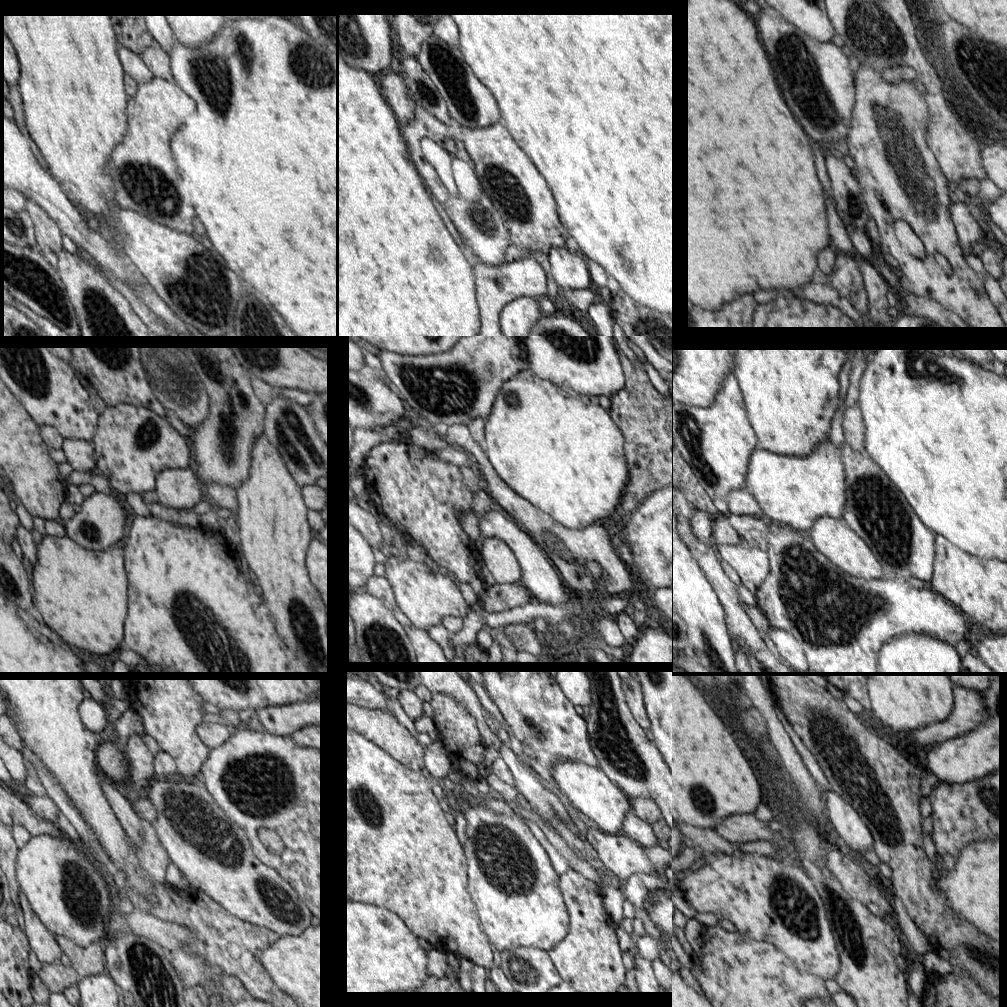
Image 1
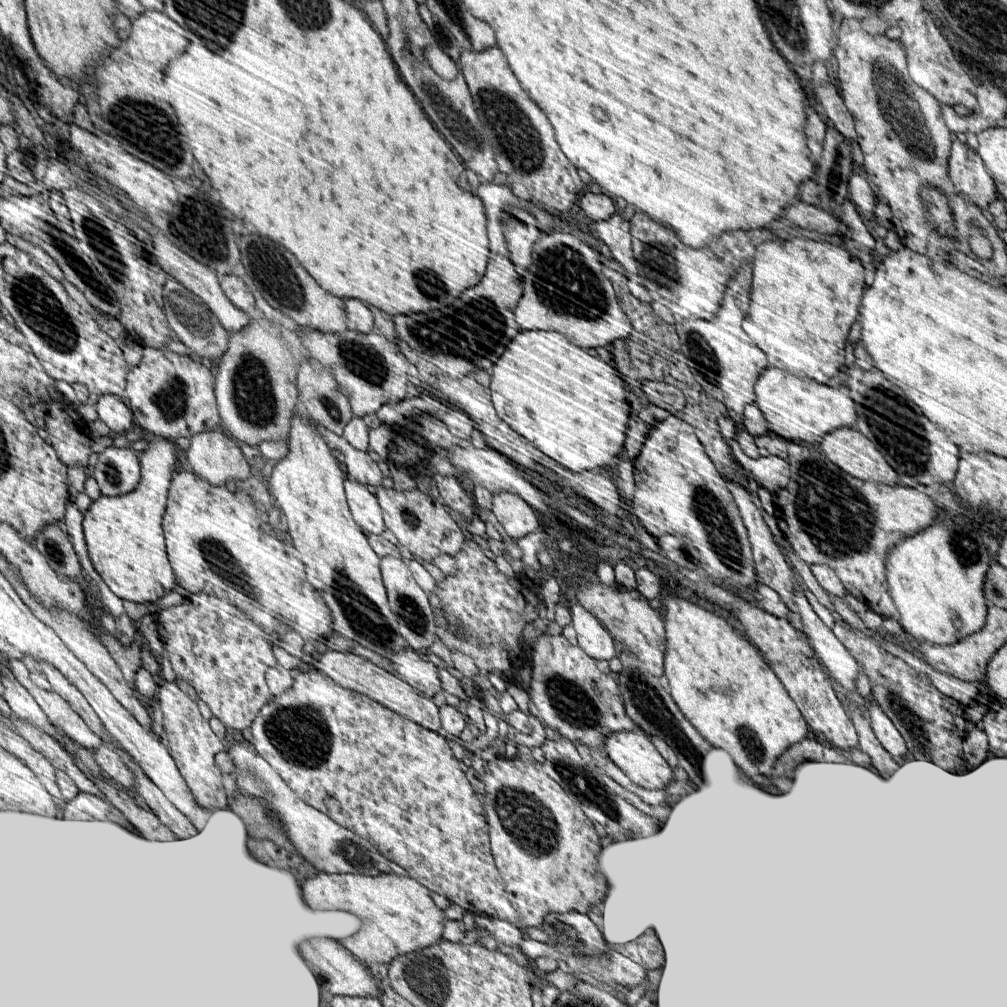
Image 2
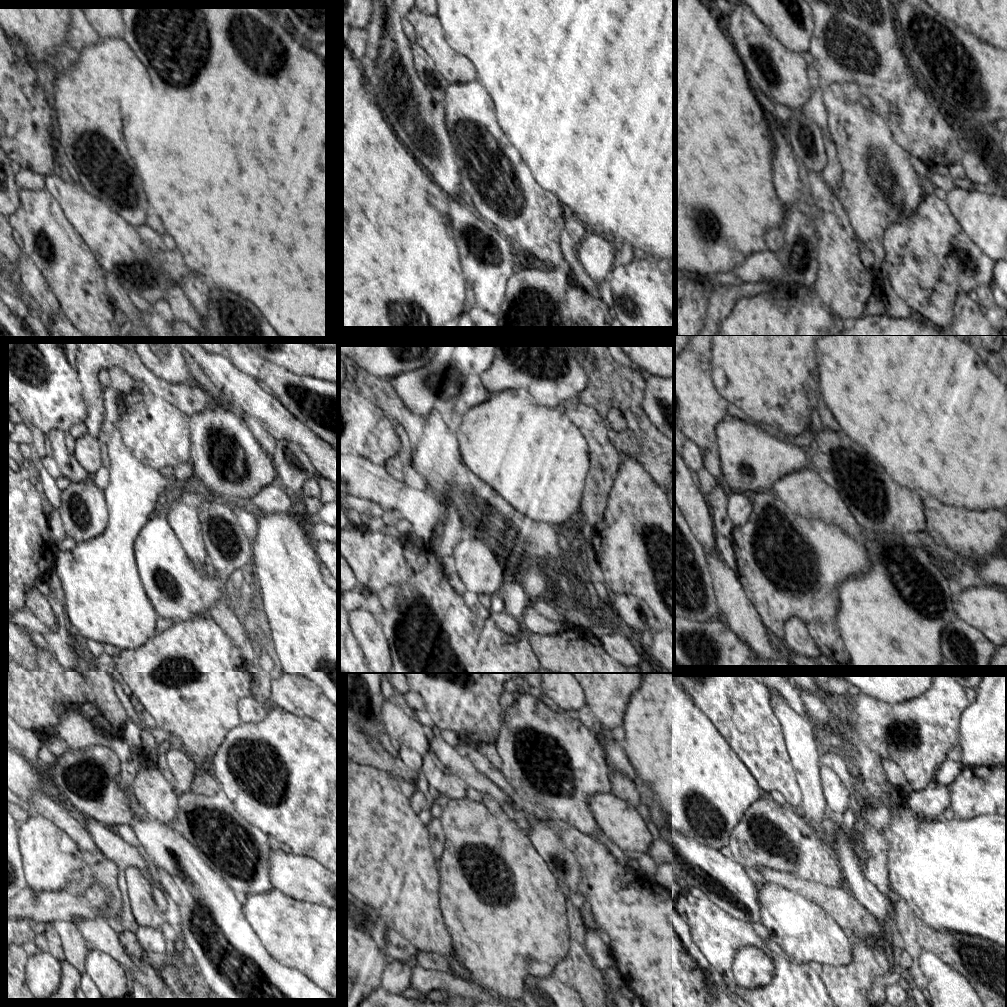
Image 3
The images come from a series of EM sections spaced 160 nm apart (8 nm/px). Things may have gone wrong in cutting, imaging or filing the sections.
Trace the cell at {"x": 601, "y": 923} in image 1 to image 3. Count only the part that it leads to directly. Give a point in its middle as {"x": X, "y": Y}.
{"x": 578, "y": 971}

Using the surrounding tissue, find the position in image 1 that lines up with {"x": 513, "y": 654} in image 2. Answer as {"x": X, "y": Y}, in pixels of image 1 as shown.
{"x": 486, "y": 690}

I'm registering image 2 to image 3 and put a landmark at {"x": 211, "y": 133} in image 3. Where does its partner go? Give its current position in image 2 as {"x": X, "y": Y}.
{"x": 237, "y": 83}

